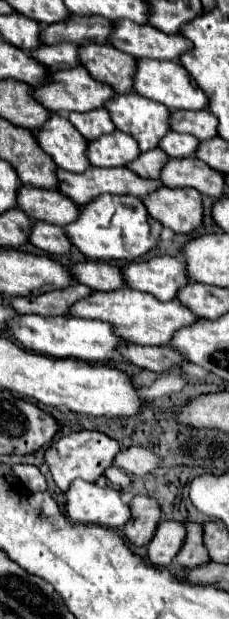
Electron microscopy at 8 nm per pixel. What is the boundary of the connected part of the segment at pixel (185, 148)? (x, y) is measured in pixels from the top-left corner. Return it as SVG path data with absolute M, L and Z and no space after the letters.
M167 132L161 142L159 148L163 152L167 152L171 158L187 158L193 156L193 148L197 148L197 138L189 136L189 134L179 134L179 132Z

